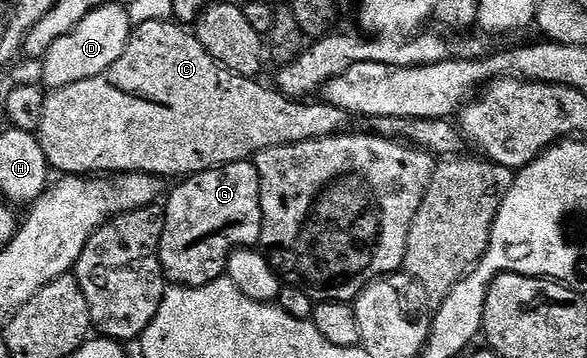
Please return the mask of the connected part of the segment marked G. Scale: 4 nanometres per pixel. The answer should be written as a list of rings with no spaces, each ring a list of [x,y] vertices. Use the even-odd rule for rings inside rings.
[[[252,160],[236,161],[208,169],[186,177],[169,193],[169,202],[164,202],[165,222],[163,239],[159,243],[161,270],[165,272],[166,282],[177,287],[194,289],[225,277],[229,257],[238,247],[253,247],[261,240],[261,180],[256,164]]]

